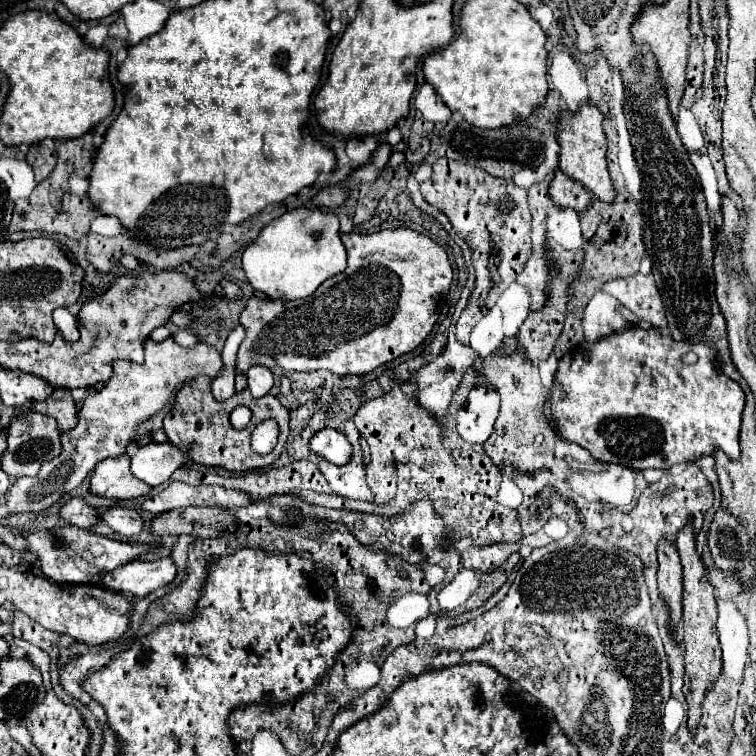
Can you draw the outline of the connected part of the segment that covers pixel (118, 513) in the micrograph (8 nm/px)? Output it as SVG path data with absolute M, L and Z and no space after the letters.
M110 507L100 515L100 519L124 539L136 539L142 529L140 513L126 507Z

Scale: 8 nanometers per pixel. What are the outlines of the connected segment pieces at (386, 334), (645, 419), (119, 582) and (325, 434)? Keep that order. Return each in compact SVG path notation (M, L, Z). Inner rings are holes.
M386 229L386 231L378 231L374 235L360 235L360 233L342 233L342 243L348 251L348 267L326 279L326 283L322 283L322 287L318 287L318 291L314 291L314 295L310 295L310 299L296 299L294 303L278 303L274 299L258 299L258 297L250 297L244 311L240 313L240 323L246 327L246 339L242 341L238 355L236 355L236 371L238 373L246 373L250 367L254 365L264 365L268 369L284 369L284 371L316 371L316 369L326 369L338 375L364 375L370 373L372 369L376 369L382 363L394 361L396 357L416 349L432 331L434 323L437 323L441 311L436 311L436 305L440 301L442 291L448 291L450 281L452 281L452 267L448 261L446 251L436 245L430 237L426 237L424 233L418 233L414 229Z
M630 327L624 331L616 331L596 343L592 343L588 349L572 351L570 355L564 355L558 365L556 381L550 391L552 399L552 415L558 421L558 431L568 439L578 443L580 447L588 449L594 459L602 463L622 463L626 467L634 469L670 469L672 465L678 463L692 463L698 457L712 455L716 449L722 449L728 459L738 459L740 457L740 445L738 445L738 433L740 433L740 421L742 421L742 411L746 403L746 395L740 389L736 381L726 377L722 369L712 361L710 357L710 347L706 343L686 343L686 341L674 341L670 335L662 335L660 329L642 329L642 327Z
M168 557L152 563L136 559L132 563L126 563L102 575L98 585L120 593L130 593L134 597L144 597L156 591L158 587L164 587L166 583L170 583L174 575L176 575L176 567Z
M330 427L314 433L314 437L310 439L310 449L316 455L322 455L336 465L348 463L350 455L352 455L352 447L350 447L348 439L340 431L330 429Z

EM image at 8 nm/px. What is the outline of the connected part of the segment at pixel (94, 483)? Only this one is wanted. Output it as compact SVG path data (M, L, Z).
M130 455L100 461L92 471L88 493L110 501L122 501L146 495L150 491L150 485L134 479L128 467L130 467Z

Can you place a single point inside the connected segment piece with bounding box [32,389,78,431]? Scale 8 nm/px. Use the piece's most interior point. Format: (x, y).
(60, 405)

